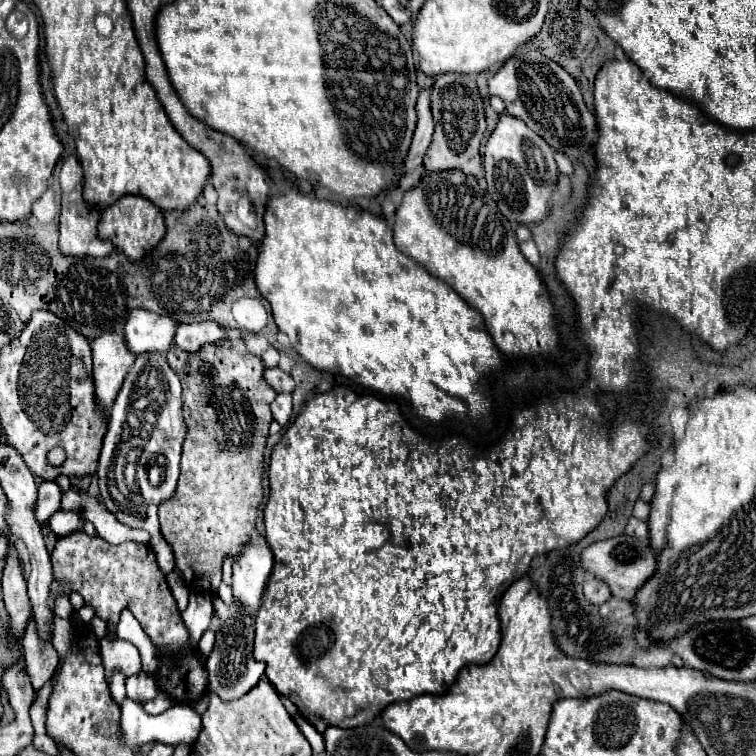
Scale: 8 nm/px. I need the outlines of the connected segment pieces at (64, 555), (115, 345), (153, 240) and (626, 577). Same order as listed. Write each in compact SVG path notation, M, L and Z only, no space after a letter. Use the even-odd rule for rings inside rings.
M74 532L60 538L52 550L54 576L60 584L70 584L72 592L82 594L84 604L92 606L96 616L116 626L120 612L132 604L132 614L142 624L158 650L158 668L150 674L156 680L160 692L170 696L178 704L190 704L200 700L208 688L208 672L190 644L188 628L176 608L176 600L166 584L164 572L158 568L156 556L148 544L124 542L120 546L108 544L102 536L88 536L86 532ZM196 654L196 656L194 656Z
M102 334L92 346L92 376L94 376L94 398L98 410L108 418L114 398L128 374L130 366L134 364L134 356L126 350L126 342L120 334Z
M126 196L102 212L98 222L98 238L112 242L126 254L126 258L130 258L130 262L142 262L164 238L164 216L150 200L142 196Z
M624 534L616 536L616 538L610 538L610 540L594 542L588 548L584 548L582 566L594 578L606 582L612 596L632 600L638 586L642 582L646 582L646 578L650 578L650 574L654 574L654 552L650 550L648 540L640 542L640 554L638 554L638 544L636 542L638 542L636 538L630 538L630 536L624 536Z

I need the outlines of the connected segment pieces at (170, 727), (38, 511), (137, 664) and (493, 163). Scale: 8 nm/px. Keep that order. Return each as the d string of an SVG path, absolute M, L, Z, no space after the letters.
M126 698L122 704L122 718L120 718L122 742L120 744L130 750L142 748L148 742L162 742L162 744L172 744L172 746L194 744L198 740L200 730L202 730L202 716L190 706L172 706L158 716L150 716L142 710L138 702L132 702L130 698Z
M42 482L38 488L38 500L34 506L34 516L38 522L50 520L50 516L60 508L62 490L54 482Z
M102 638L100 640L100 658L104 662L108 682L114 672L120 672L124 674L124 678L128 678L132 674L140 674L142 670L140 652L132 642Z
M500 114L500 120L490 134L484 148L484 172L486 172L486 192L498 204L500 212L512 224L532 224L540 222L548 212L548 200L558 178L558 168L552 158L552 148L544 138L530 130L522 120Z

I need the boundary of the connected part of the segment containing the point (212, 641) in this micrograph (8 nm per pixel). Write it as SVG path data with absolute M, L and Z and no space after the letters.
M206 630L206 632L202 634L200 642L198 642L198 650L208 658L210 652L214 650L214 646L216 646L216 632L214 632L214 630Z

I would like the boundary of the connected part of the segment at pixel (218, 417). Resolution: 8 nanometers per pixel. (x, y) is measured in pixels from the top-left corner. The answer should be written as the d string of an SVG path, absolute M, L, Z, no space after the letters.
M218 340L214 344L206 344L194 354L172 346L166 358L182 382L184 420L188 430L182 448L176 492L158 506L160 528L164 538L174 548L176 570L182 574L184 582L194 584L190 588L202 586L204 590L216 592L222 580L224 558L238 558L256 532L258 506L264 502L264 446L268 438L268 426L272 422L270 404L274 402L276 392L262 378L262 360L248 352L244 340Z

